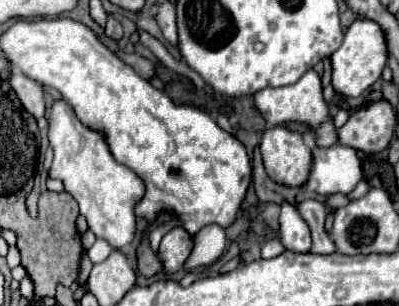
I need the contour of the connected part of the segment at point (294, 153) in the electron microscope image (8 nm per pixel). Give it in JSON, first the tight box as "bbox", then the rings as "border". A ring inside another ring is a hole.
{"bbox":[261,125,311,185],"border":[[[283,125],[263,131],[261,155],[267,175],[283,185],[303,185],[311,169],[311,149],[305,145],[303,135]]]}

